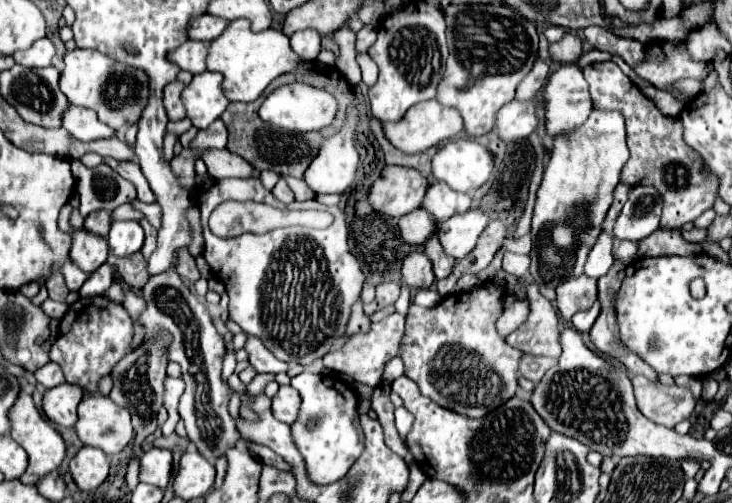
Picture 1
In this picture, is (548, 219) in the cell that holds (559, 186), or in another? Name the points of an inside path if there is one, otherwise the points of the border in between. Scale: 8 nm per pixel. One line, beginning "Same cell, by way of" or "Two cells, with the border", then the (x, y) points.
Same cell, by way of (550, 202)

